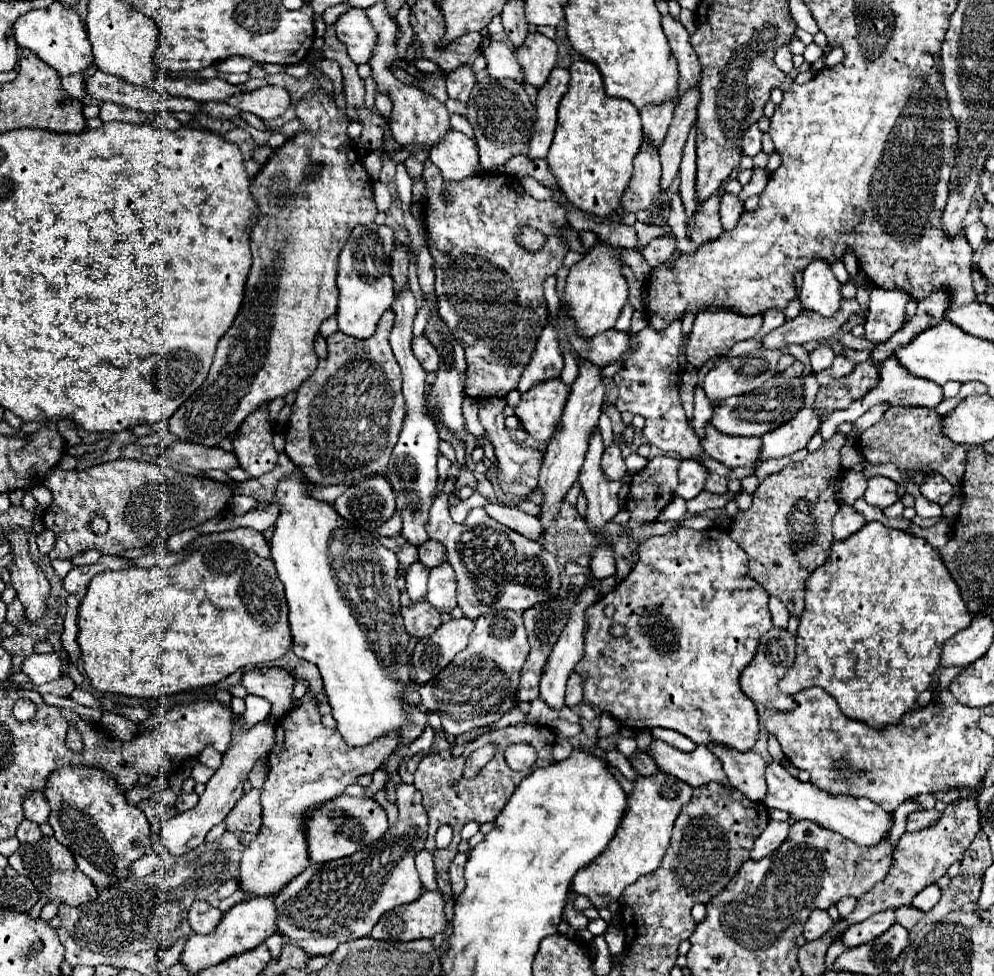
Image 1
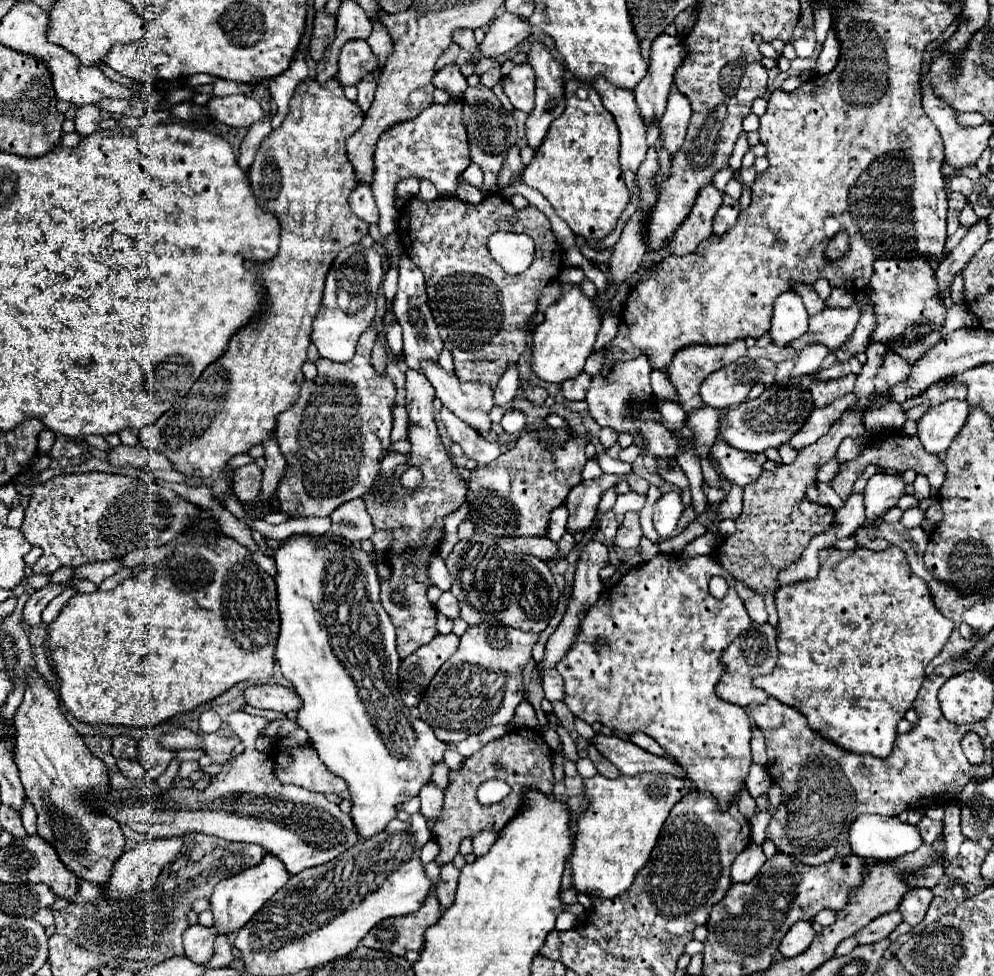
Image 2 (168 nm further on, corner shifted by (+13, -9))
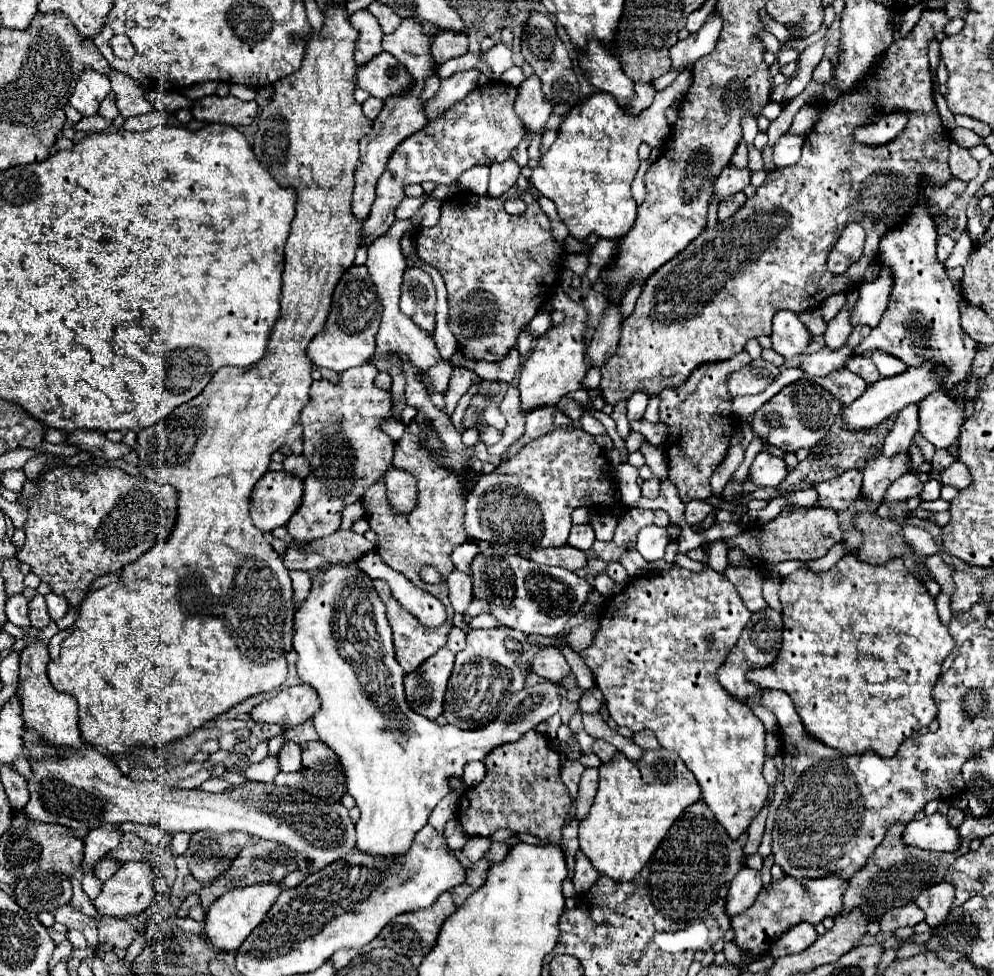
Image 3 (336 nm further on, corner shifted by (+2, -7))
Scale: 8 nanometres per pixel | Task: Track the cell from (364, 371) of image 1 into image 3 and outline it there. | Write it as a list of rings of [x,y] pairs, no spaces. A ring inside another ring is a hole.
[[[364,363],[360,367],[348,369],[340,375],[342,383],[332,385],[328,381],[316,381],[310,389],[310,403],[300,413],[300,423],[304,423],[304,453],[312,471],[304,479],[304,499],[300,509],[294,513],[294,517],[288,521],[286,529],[290,537],[296,543],[308,543],[320,537],[326,537],[340,529],[342,509],[346,505],[352,505],[354,501],[362,499],[364,491],[378,479],[386,477],[392,467],[392,453],[394,453],[394,441],[380,429],[382,421],[390,413],[390,391],[382,391],[374,387],[374,377],[378,375],[378,369],[372,363]]]

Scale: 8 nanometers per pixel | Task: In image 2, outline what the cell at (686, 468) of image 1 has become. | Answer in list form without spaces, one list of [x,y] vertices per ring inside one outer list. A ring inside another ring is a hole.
[[[675,491],[663,493],[655,501],[653,523],[655,523],[655,529],[661,537],[669,537],[675,531],[677,521],[681,517],[681,511],[683,511],[683,501],[681,501],[681,495],[675,493]]]

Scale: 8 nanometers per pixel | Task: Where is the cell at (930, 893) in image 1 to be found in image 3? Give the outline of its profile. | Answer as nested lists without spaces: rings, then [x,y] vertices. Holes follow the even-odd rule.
[[[942,881],[938,885],[932,885],[930,889],[924,889],[924,893],[920,893],[920,897],[916,899],[916,905],[926,913],[926,923],[930,927],[938,927],[946,921],[952,901],[954,887],[948,881]]]

